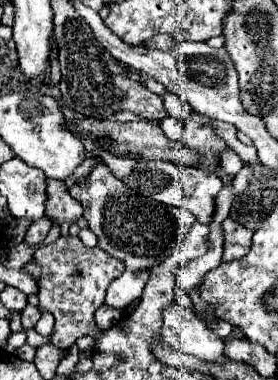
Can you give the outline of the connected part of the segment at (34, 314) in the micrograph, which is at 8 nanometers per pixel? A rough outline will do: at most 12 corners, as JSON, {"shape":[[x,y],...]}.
{"shape":[[27,304],[21,312],[23,328],[35,328],[41,318],[37,306]]}

